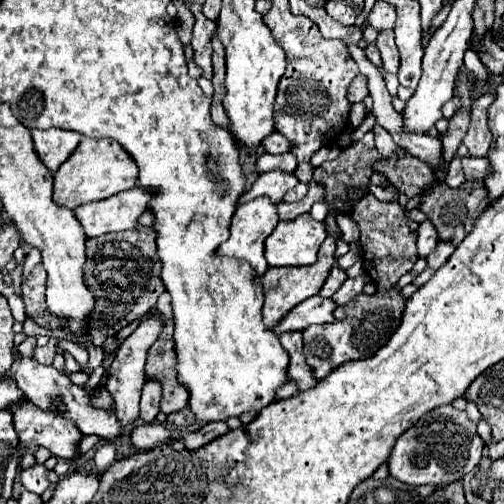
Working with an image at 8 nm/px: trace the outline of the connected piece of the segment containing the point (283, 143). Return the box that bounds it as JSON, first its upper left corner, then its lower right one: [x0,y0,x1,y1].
[261,131,289,153]

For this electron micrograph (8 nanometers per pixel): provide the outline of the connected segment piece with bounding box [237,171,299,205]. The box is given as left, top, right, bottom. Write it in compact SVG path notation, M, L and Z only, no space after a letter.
M283 171L263 173L263 175L257 177L257 181L251 185L251 189L245 191L239 197L237 205L243 205L243 203L247 203L251 199L257 199L257 197L269 197L271 203L277 205L283 199L283 195L291 187L295 187L295 183L299 183L299 181L297 181L297 177L293 173L283 173Z

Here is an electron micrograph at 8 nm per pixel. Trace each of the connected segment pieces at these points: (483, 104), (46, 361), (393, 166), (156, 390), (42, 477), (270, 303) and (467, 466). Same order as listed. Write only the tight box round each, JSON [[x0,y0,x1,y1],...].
[[463,93,495,157],[35,337,59,365],[373,151,489,247],[139,379,161,423],[21,465,49,495],[261,237,335,329],[389,405,485,485]]

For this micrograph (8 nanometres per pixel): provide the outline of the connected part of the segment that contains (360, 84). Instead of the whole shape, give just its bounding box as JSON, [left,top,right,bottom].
[349,75,369,103]

